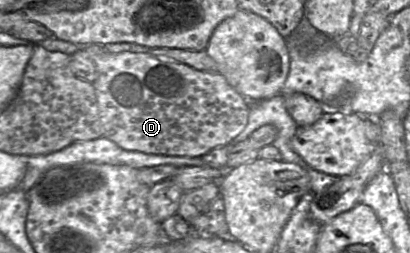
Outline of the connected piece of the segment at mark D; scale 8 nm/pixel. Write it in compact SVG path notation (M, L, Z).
M103 45L84 49L96 66L96 91L103 136L128 151L166 156L201 157L229 144L248 123L250 104L221 73L203 72L169 59L147 53L108 51Z

